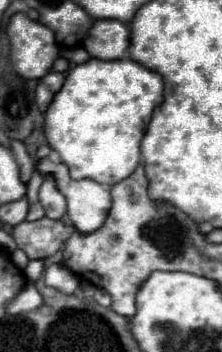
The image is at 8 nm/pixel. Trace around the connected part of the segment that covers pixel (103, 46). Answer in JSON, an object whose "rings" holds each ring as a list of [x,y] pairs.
{"rings":[[[95,21],[85,49],[95,59],[123,59],[129,49],[129,27],[121,21]]]}

